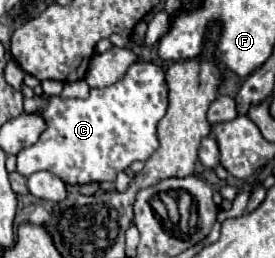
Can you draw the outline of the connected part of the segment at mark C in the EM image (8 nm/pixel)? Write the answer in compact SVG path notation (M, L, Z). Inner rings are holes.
M135 62L129 72L115 84L107 88L93 88L91 96L85 100L63 100L53 96L47 104L43 116L47 130L41 134L39 142L21 150L17 154L17 170L23 176L31 176L39 170L49 170L59 176L65 184L87 184L87 182L113 182L117 172L127 170L135 160L147 160L157 148L155 128L157 122L167 112L167 82L165 72L151 62Z

